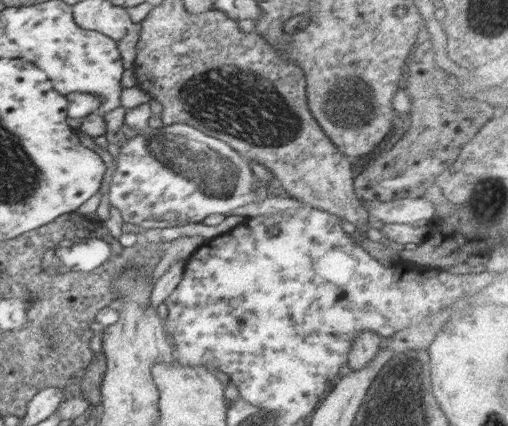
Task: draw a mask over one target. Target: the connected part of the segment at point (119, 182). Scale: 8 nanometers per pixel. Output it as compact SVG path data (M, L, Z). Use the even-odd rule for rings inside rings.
M171 123L162 128L151 127L149 131L124 141L120 146L116 163L109 199L111 205L119 209L125 223L163 229L199 223L209 215L229 213L238 207L256 202L257 193L253 191L253 182L256 178L249 167L249 160L229 144L209 137L186 123Z

